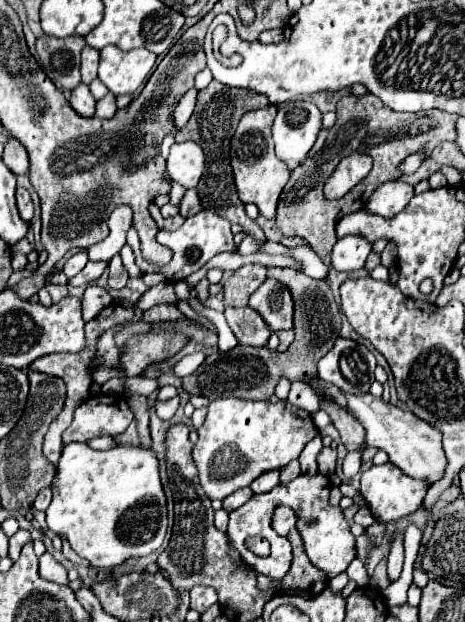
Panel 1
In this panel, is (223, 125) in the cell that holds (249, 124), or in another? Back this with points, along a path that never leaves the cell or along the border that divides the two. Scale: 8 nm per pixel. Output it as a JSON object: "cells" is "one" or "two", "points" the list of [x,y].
{"cells":"two","points":[[245,204],[238,197],[234,181],[231,164],[231,140],[238,128],[240,119],[248,111],[263,109],[271,104]]}

